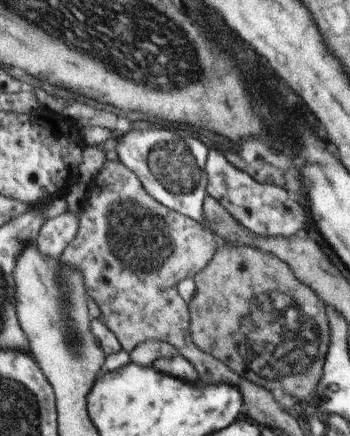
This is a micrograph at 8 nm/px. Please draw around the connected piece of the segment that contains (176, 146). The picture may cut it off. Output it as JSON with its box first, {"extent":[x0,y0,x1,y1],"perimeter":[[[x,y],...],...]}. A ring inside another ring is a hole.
{"extent":[114,128,207,224],"perimeter":[[[170,128],[129,129],[114,140],[116,158],[139,177],[143,188],[152,197],[166,208],[201,224],[201,187],[207,183],[204,168],[207,154],[206,146],[200,140],[192,140],[192,136],[188,136],[184,130],[180,132]],[[190,142],[198,142],[198,150],[190,146]]]}

